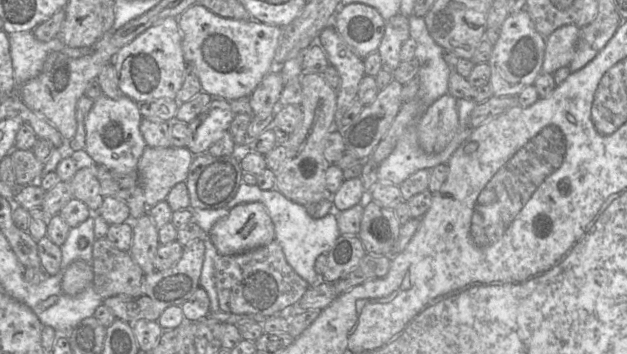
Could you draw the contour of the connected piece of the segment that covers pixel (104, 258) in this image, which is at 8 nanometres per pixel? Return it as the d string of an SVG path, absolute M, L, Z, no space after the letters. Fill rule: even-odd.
M102 238L95 240L92 256L94 288L103 299L138 293L143 279L143 271L129 252L117 249L107 238Z

